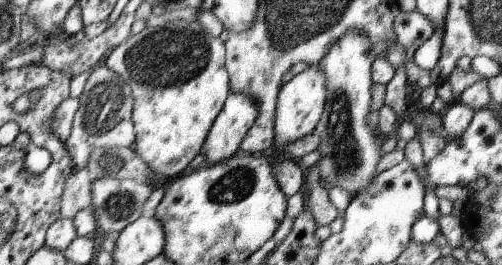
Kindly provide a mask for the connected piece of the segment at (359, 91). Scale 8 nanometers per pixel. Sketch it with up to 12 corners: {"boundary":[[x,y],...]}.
{"boundary":[[348,30],[316,64],[326,78],[320,184],[372,184],[384,140],[366,126],[378,52]]}

